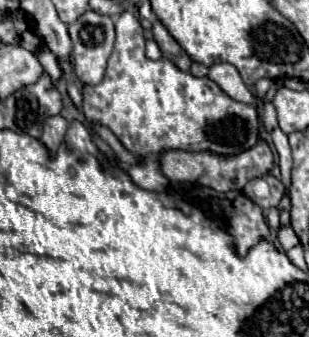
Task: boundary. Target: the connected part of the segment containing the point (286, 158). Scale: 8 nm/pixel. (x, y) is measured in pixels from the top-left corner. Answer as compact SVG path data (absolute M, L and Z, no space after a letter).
M277 127L273 133L271 133L271 139L273 139L273 145L279 153L279 167L281 167L281 181L285 183L285 187L289 187L289 169L291 169L291 147L289 147L289 141L287 141L287 135Z

